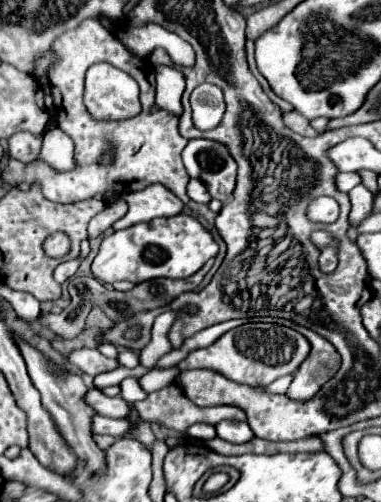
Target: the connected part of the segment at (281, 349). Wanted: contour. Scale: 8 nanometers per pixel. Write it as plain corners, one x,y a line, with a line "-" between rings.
245,323
237,329
227,331
213,345
189,353
179,363
179,369
213,369
223,373
231,381
247,383
251,387
265,387
283,375
295,373
299,365
307,359
309,349
309,341
293,327
275,323

